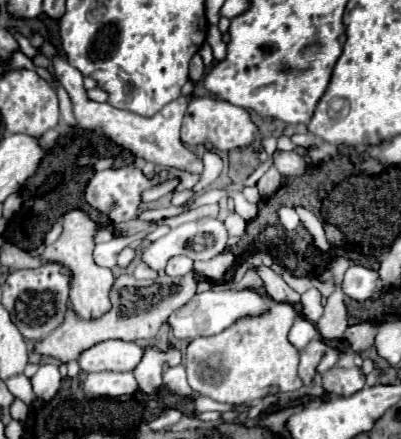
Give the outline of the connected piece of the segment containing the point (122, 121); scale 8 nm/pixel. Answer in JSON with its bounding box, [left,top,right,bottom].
[53,58,203,172]

